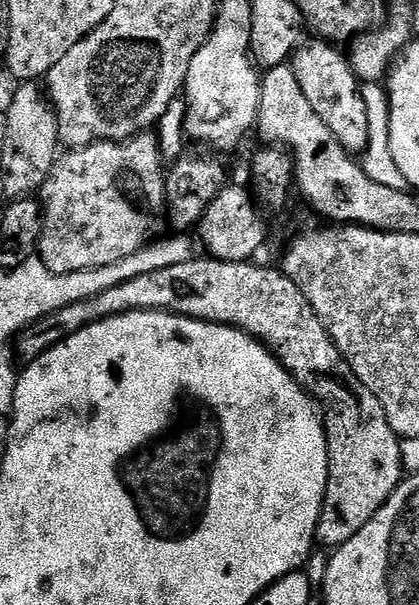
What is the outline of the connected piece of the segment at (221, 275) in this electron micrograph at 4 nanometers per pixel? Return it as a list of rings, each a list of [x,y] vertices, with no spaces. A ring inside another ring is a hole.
[[[195,258],[188,262],[179,262],[177,266],[156,270],[156,274],[144,274],[144,278],[121,284],[99,296],[72,302],[72,306],[64,306],[52,315],[45,316],[43,320],[23,328],[16,340],[16,352],[21,359],[23,356],[23,361],[35,360],[37,356],[44,354],[66,337],[76,334],[81,328],[113,316],[122,316],[125,312],[172,312],[176,316],[191,316],[193,320],[226,324],[230,328],[247,332],[265,348],[269,348],[274,357],[294,375],[294,381],[320,405],[326,426],[328,478],[316,540],[321,547],[323,544],[327,550],[333,550],[348,542],[348,538],[352,538],[360,530],[364,530],[376,510],[384,506],[387,498],[402,483],[402,440],[392,430],[384,414],[384,406],[380,406],[376,394],[372,394],[372,390],[368,390],[368,386],[364,386],[364,382],[360,382],[356,374],[352,374],[352,366],[348,366],[344,354],[340,354],[336,342],[332,342],[324,322],[320,322],[316,310],[312,310],[312,302],[304,298],[300,286],[296,286],[296,282],[292,282],[292,278],[288,278],[281,267],[265,268],[258,263],[249,260],[224,262],[213,258]]]

